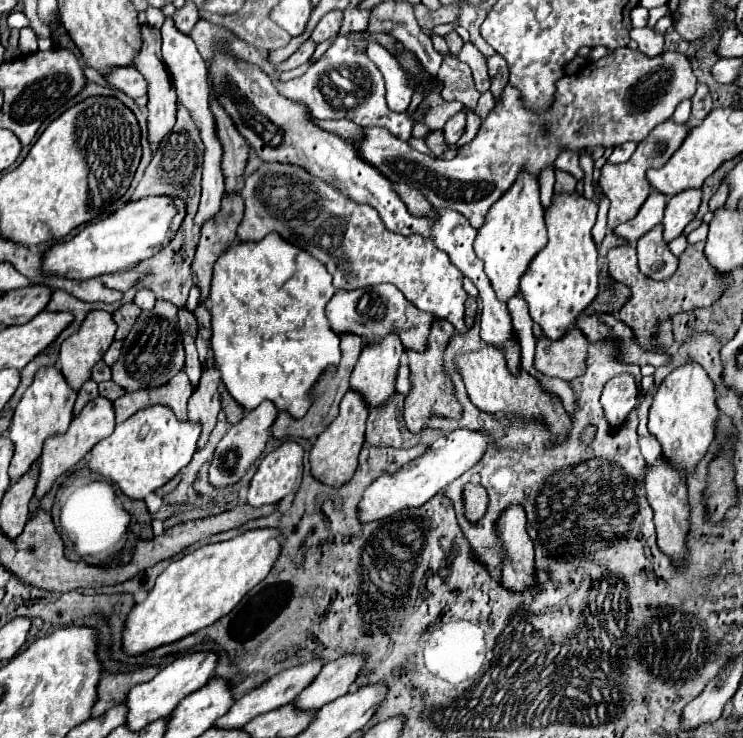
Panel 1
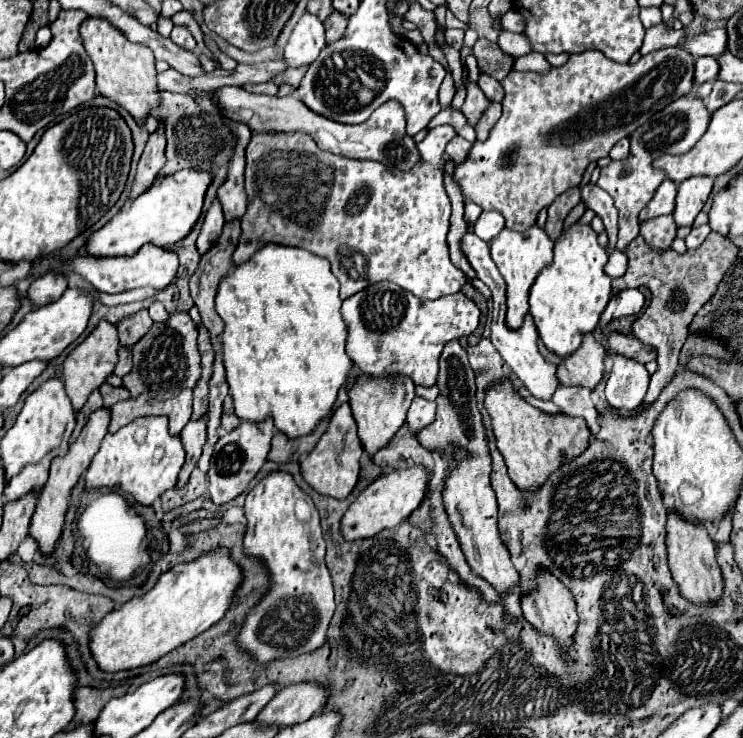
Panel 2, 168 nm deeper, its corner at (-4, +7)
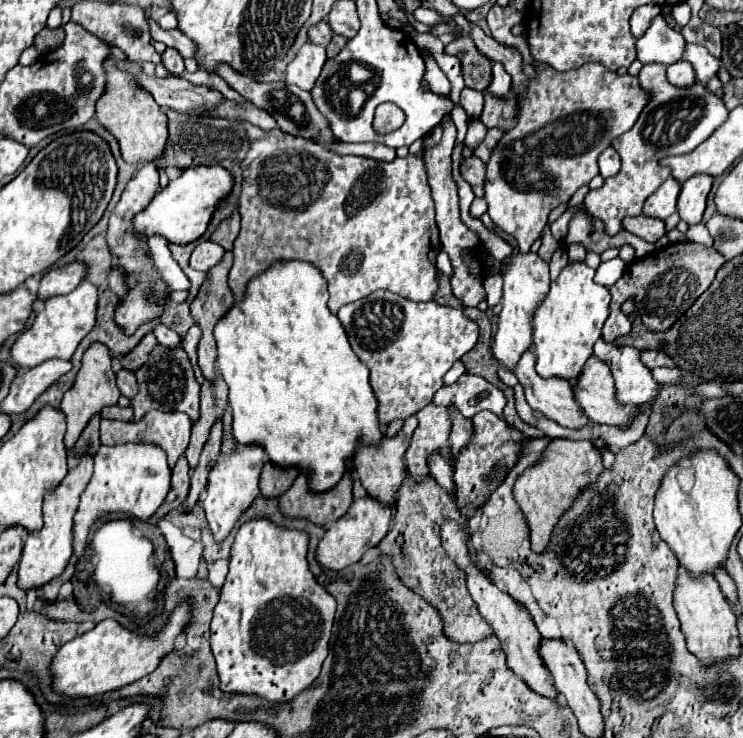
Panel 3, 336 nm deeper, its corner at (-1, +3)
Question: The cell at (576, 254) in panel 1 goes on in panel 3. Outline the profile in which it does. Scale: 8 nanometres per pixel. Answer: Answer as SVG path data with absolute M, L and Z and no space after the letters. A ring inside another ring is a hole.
M573 261L565 265L555 281L551 281L549 293L537 305L533 327L533 351L537 355L537 373L541 377L577 377L593 353L593 343L601 337L603 323L609 315L611 293L607 287L593 281L595 269L585 261Z

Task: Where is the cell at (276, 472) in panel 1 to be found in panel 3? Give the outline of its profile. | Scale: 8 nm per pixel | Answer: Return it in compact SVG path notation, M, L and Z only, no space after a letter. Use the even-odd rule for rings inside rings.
M267 515L247 519L237 529L235 543L231 547L229 573L227 573L225 585L221 587L221 597L219 597L219 603L215 607L215 615L213 615L213 621L211 621L211 651L213 651L215 661L217 661L217 671L219 671L219 679L221 679L221 691L255 693L255 695L261 695L261 697L265 697L269 701L285 703L285 701L291 701L293 697L297 697L297 693L301 693L305 687L309 687L309 683L313 683L313 679L317 679L317 675L321 671L321 663L327 657L327 645L329 645L329 635L331 635L331 625L333 625L333 615L335 615L335 599L313 577L313 573L309 569L309 563L307 563L307 547L309 547L309 537L307 537L305 531L281 527L281 525L273 523Z

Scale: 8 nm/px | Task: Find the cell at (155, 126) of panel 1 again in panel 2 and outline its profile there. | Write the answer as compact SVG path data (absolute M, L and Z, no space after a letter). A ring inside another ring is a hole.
M160 127L154 135L150 135L150 139L146 143L146 149L144 149L144 153L140 157L136 177L134 177L134 183L132 183L132 191L128 195L130 201L136 199L136 195L144 193L154 183L154 179L158 177L160 169L166 163L164 149L166 149L166 139L164 139L164 131Z

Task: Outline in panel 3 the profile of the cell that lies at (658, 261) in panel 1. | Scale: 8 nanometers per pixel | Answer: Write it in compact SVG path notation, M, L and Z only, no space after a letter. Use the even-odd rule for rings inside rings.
M645 215L625 219L623 227L625 227L625 231L629 231L649 243L655 243L657 239L661 239L667 233L665 223L661 219L653 219L653 217L645 217Z

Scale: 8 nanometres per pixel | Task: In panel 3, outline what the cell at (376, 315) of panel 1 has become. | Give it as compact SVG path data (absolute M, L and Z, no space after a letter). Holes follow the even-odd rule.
M375 291L365 299L343 305L337 313L343 323L349 343L363 365L371 371L371 387L377 397L377 417L381 425L391 423L393 419L407 419L417 413L421 407L429 405L435 391L443 387L443 375L451 369L451 365L463 357L477 343L477 323L463 315L461 309L445 307L435 301L415 303L391 291Z

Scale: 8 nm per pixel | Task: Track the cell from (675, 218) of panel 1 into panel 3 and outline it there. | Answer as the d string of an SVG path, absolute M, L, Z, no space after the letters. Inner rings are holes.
M695 175L681 185L681 193L679 193L679 201L677 201L677 213L679 213L681 221L685 221L689 225L701 223L701 217L705 211L705 201L711 191L711 183L713 183L713 177Z

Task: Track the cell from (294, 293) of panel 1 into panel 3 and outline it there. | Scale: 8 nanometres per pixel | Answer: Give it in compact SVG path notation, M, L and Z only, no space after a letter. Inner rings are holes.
M275 261L269 269L265 269L263 273L255 275L249 283L247 283L247 291L243 299L237 299L233 303L233 307L217 321L213 333L217 339L217 365L219 371L225 379L225 383L229 385L229 405L233 409L233 437L237 439L237 443L259 443L265 447L265 451L269 453L269 459L277 465L291 465L291 467L299 467L299 469L309 469L311 471L311 489L321 493L327 491L331 485L335 485L343 471L345 465L351 463L351 457L355 453L355 443L357 439L365 441L365 443L379 443L383 433L377 421L377 399L373 395L373 389L369 385L369 369L353 355L349 339L345 335L345 329L341 327L341 321L337 319L337 315L333 315L327 307L329 301L329 291L327 291L327 283L325 277L321 275L321 271L307 261Z

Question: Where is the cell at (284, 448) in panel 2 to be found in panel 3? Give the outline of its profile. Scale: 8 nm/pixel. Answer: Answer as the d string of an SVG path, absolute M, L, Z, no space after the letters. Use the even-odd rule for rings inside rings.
M267 461L261 471L261 479L259 479L261 495L263 497L283 495L283 491L287 491L291 487L291 483L295 481L297 475L299 475L299 471L295 467L277 467L275 463Z

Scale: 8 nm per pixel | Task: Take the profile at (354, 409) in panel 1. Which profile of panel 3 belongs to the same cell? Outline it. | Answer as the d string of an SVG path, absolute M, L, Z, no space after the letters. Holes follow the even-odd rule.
M347 471L337 487L331 487L323 493L315 493L309 489L307 473L299 473L293 481L291 489L285 491L279 499L281 509L291 517L307 517L313 523L327 525L345 515L349 505L353 503L351 487L353 487L353 471Z

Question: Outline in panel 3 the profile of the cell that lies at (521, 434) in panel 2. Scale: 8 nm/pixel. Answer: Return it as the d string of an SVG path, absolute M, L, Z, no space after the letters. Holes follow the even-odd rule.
M551 439L541 459L527 467L513 485L513 497L523 511L523 517L531 529L531 547L535 551L543 551L549 535L557 523L557 519L565 513L573 495L579 489L593 483L595 477L603 471L601 453L595 449L591 441L567 441L567 439Z

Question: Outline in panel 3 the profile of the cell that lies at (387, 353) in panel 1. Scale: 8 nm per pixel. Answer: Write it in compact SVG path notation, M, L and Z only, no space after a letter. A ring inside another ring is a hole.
M410 416L404 420L402 429L395 435L395 437L387 437L383 435L383 439L377 445L365 445L359 443L357 451L353 455L353 467L363 483L363 487L367 489L367 493L371 497L377 497L379 501L389 501L395 503L395 495L397 489L405 477L407 465L405 465L405 447L409 447L411 436L418 425L418 421L414 416Z

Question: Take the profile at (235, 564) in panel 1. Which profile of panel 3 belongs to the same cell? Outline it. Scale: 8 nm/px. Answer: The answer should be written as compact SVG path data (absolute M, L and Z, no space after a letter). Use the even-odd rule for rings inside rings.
M183 601L175 605L161 631L151 635L131 631L121 623L117 623L115 619L105 619L97 623L91 631L77 635L73 641L65 643L59 649L51 665L53 689L69 697L77 697L77 695L91 697L91 695L121 689L149 675L161 663L161 659L175 649L175 639L189 627L191 619L193 619L193 607L191 603Z

